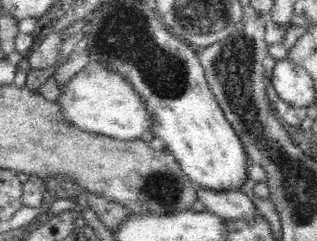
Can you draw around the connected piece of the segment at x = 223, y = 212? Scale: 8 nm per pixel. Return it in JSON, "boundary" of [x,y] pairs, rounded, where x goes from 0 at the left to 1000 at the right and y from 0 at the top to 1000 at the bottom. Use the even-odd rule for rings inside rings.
{"boundary":[[[625,772],[618,797],[650,876],[691,892],[703,913],[785,917],[823,896],[798,830],[760,793],[659,793]]]}

